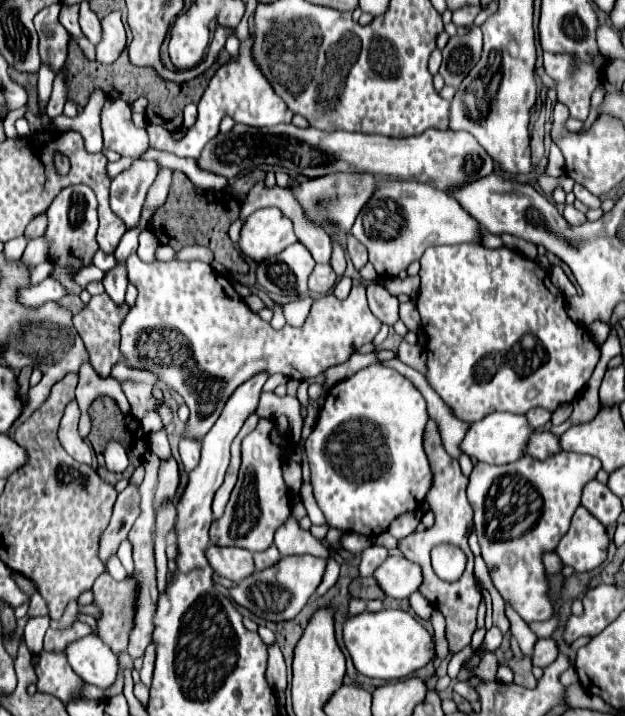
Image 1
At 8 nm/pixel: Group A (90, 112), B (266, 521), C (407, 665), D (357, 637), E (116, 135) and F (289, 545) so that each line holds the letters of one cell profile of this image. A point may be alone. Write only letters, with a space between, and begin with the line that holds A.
A
B
C D
E
F

